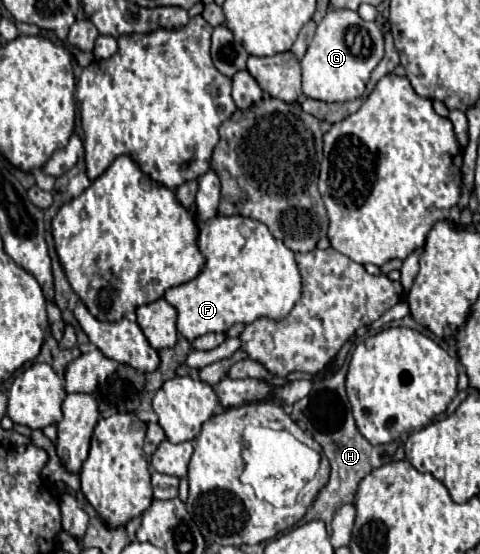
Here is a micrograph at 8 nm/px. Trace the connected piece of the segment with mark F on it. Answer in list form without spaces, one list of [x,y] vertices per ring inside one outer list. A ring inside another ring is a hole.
[[[216,216],[200,224],[198,246],[202,254],[206,256],[206,268],[194,280],[180,284],[176,288],[170,288],[164,294],[164,298],[178,312],[176,328],[186,340],[194,342],[196,338],[210,332],[226,332],[230,326],[238,322],[250,324],[262,316],[268,316],[274,320],[284,318],[300,300],[302,282],[300,282],[298,266],[294,262],[294,252],[288,250],[282,240],[276,240],[270,234],[266,224],[252,218],[244,218],[244,216]]]

